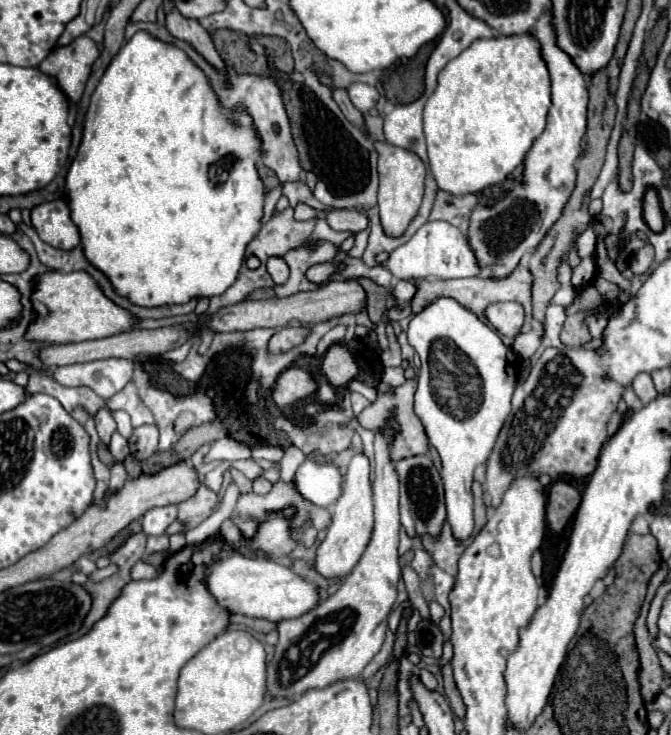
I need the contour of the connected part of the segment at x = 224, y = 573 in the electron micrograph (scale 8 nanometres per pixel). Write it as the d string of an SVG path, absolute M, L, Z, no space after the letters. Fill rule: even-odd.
M238 551L232 553L228 559L214 561L208 567L204 585L212 593L216 603L228 613L262 617L276 623L284 619L296 619L318 605L318 593L314 583L308 583L300 575L292 573L288 567L278 565L270 559L254 559Z

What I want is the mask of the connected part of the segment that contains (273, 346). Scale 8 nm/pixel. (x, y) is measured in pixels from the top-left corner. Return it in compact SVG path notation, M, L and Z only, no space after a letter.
M292 325L292 327L284 327L280 329L272 339L270 339L270 351L272 353L282 353L286 349L292 349L294 345L302 343L306 337L306 329L302 325Z

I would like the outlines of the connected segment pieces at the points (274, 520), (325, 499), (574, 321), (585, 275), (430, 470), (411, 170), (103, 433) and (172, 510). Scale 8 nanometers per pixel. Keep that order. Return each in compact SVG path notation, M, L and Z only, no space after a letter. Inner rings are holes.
M290 509L280 513L270 513L268 519L264 519L258 525L258 531L252 543L256 549L260 549L260 553L282 557L294 549L296 543L290 539L290 521L288 521L290 515L292 515Z
M320 457L308 459L298 467L296 485L308 501L320 507L330 507L342 493L342 477L338 469Z
M574 313L574 315L568 315L566 323L564 323L564 329L560 333L560 339L564 345L584 345L586 341L590 341L590 333L588 329L584 327L582 323L584 315L582 313Z
M588 255L574 269L574 273L572 273L572 287L576 291L580 291L586 285L590 285L590 281L594 281L594 277L596 277L596 257L594 255Z
M416 455L408 459L400 459L396 463L396 473L400 481L400 523L410 537L430 535L438 539L442 535L442 527L446 521L446 505L444 505L444 489L440 481L438 469L432 465L428 455Z
M374 143L378 151L378 173L380 173L380 189L378 189L378 209L382 227L388 235L402 235L412 217L416 215L426 181L426 165L416 157L416 153L408 149L400 149L388 143Z
M102 407L96 415L94 415L94 421L96 421L96 431L102 439L104 445L110 445L110 435L116 431L116 423L108 411L108 407Z
M166 505L166 507L156 507L150 509L144 517L142 517L142 529L146 535L164 535L166 527L176 521L176 505Z

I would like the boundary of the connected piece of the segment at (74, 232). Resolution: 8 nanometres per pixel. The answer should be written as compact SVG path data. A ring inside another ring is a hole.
M62 199L36 205L32 209L32 227L42 241L58 249L74 249L80 243L78 227L70 219L68 203Z

